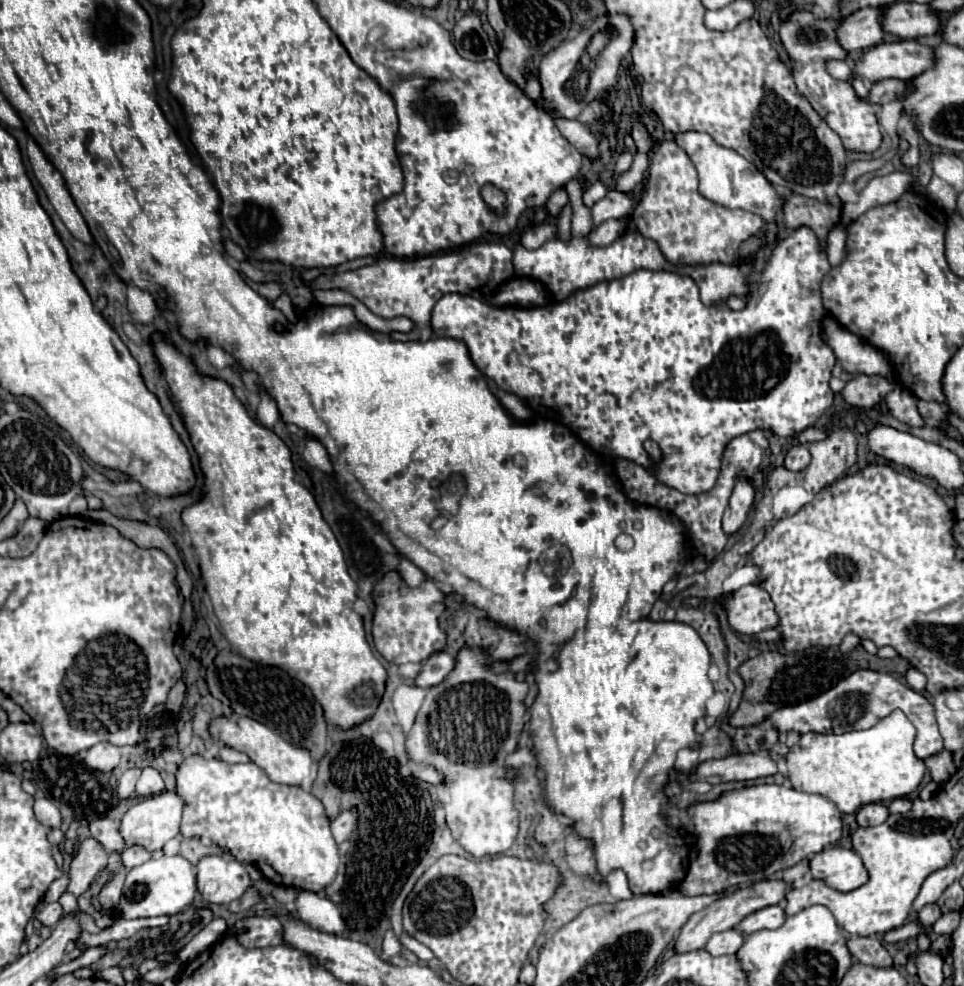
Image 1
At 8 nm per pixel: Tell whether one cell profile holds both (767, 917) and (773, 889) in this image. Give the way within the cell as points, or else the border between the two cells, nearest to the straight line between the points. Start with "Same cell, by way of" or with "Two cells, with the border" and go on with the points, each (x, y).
Two cells, with the border (736, 929), (736, 926), (746, 916), (768, 906), (784, 905)

